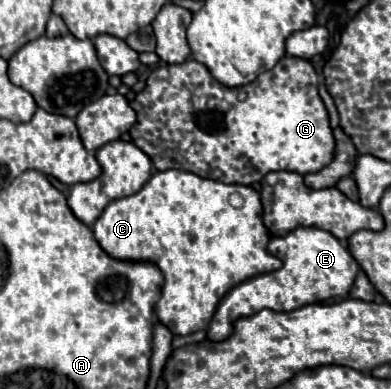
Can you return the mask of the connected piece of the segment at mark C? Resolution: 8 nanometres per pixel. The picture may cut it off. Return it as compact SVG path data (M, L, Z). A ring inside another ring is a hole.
M185 170L155 172L137 192L113 200L93 226L101 248L119 260L153 260L163 276L163 298L157 318L175 334L207 328L221 298L237 284L281 268L281 260L267 252L269 232L263 224L259 192L251 186L223 184ZM229 194L241 194L243 206L233 208Z

